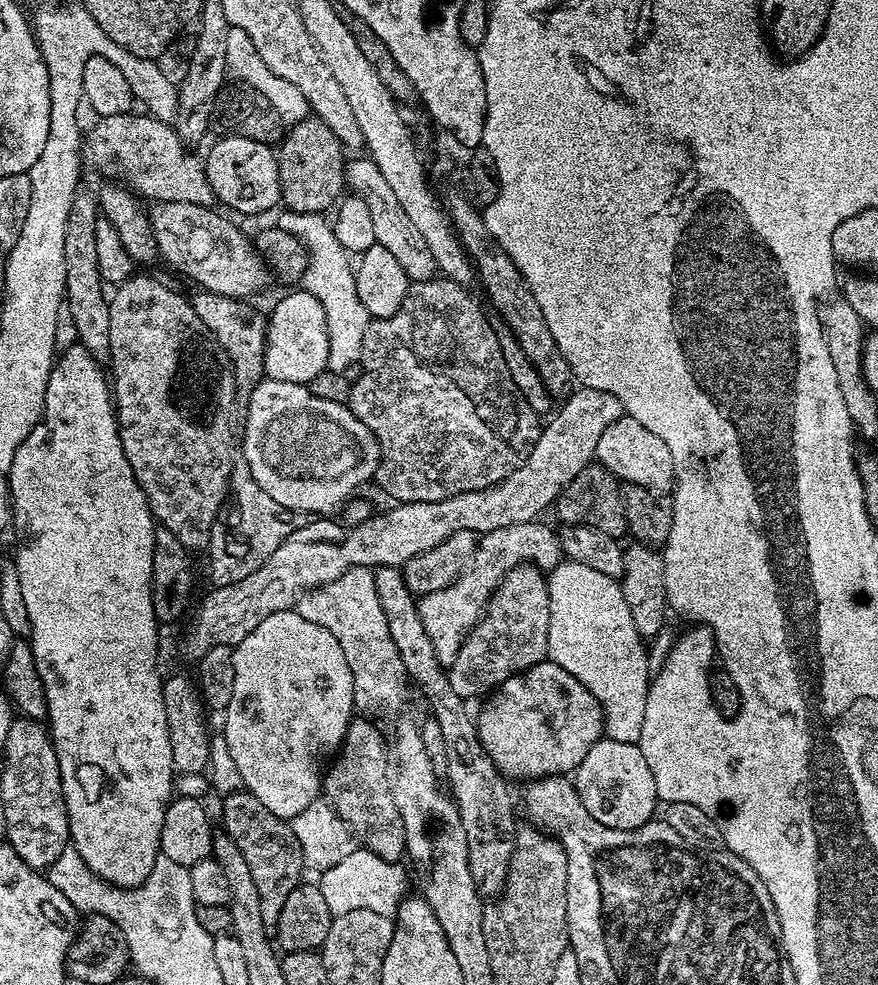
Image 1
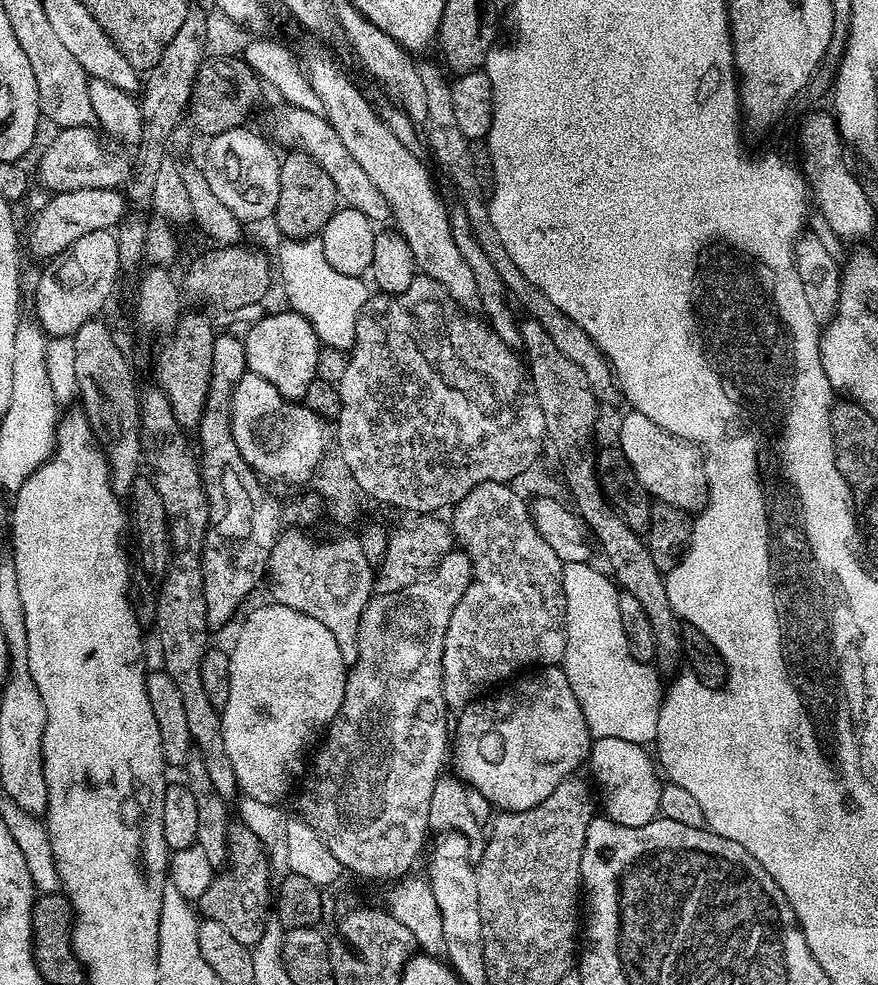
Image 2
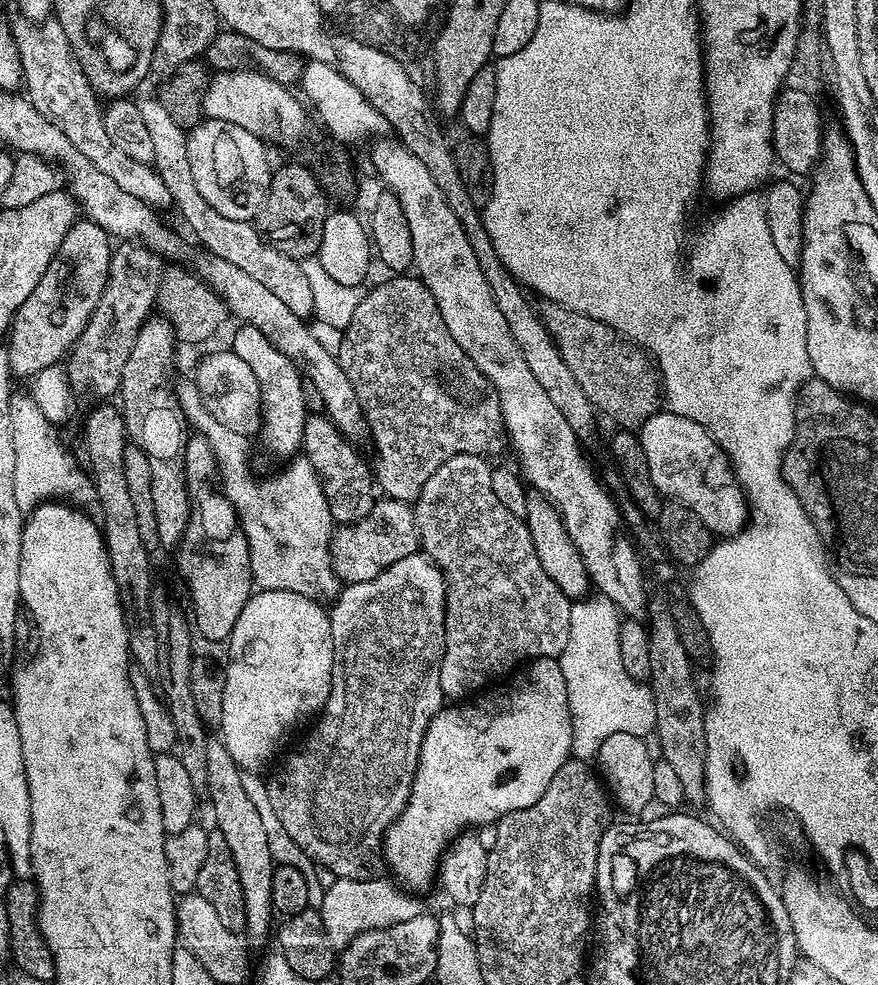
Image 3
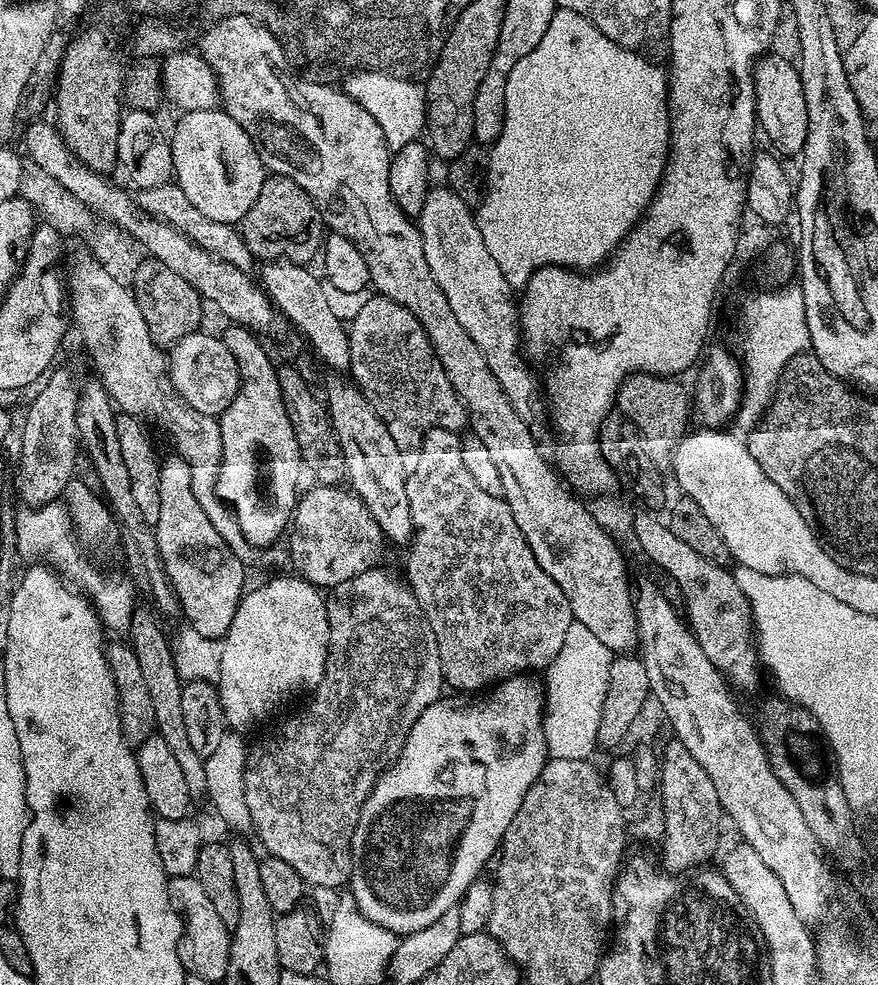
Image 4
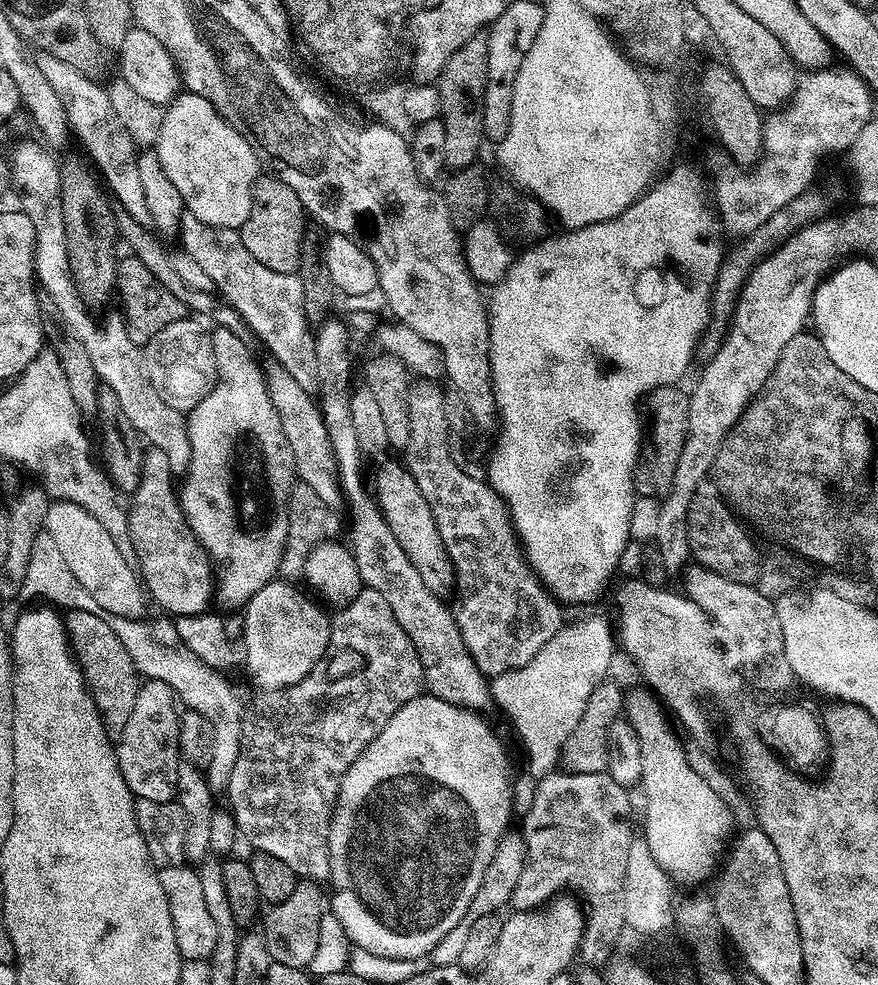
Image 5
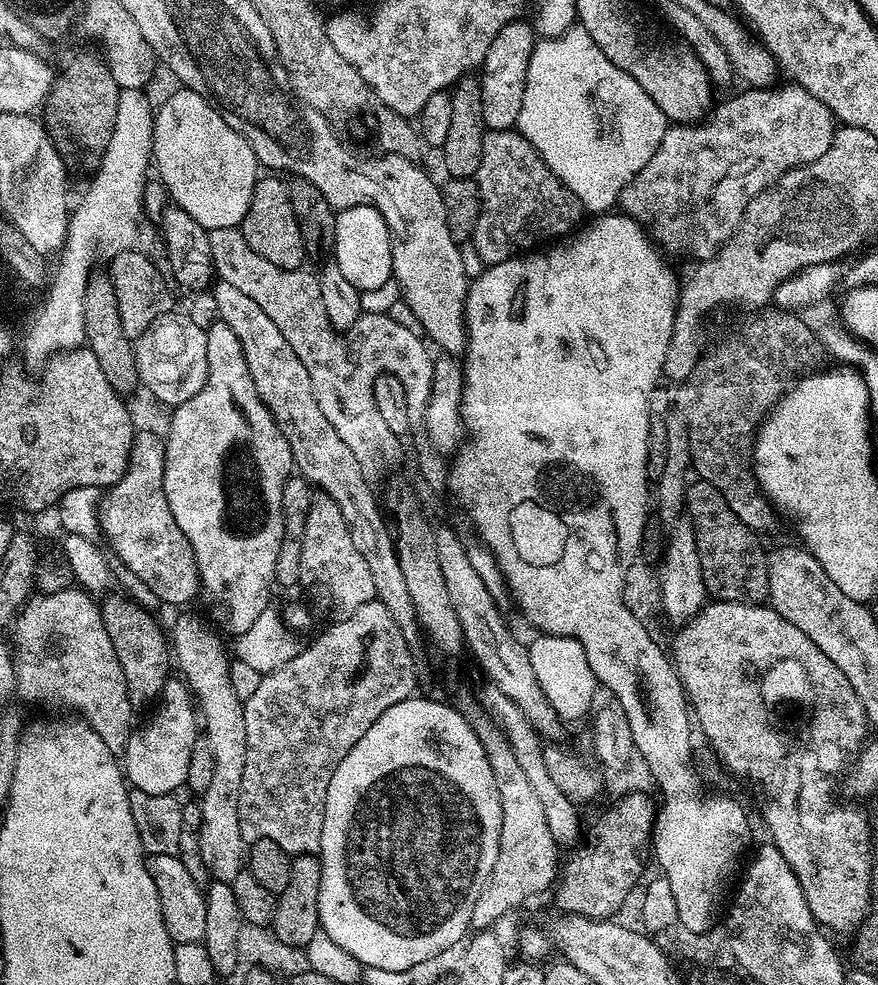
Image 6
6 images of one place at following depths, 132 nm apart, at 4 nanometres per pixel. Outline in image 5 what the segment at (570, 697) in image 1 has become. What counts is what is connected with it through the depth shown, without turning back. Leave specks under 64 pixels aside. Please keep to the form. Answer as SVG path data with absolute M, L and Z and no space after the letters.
M431 694L416 696L406 706L402 706L382 726L378 735L364 747L360 757L346 770L340 783L340 793L336 807L332 809L332 821L328 831L330 850L330 912L337 916L344 927L349 941L357 948L365 948L372 954L390 959L418 959L427 957L459 924L465 923L470 902L482 886L482 878L490 866L506 829L509 827L508 815L512 812L512 784L508 781L508 752L496 732L483 720L479 711L461 708Z

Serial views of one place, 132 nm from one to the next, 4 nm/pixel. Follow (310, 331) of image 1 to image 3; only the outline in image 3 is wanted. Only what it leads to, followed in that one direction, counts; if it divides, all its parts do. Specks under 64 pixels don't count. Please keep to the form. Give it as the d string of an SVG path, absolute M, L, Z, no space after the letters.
M241 323L238 328L240 329L232 336L230 351L238 354L238 358L242 358L242 362L246 362L250 370L254 370L254 378L258 378L260 383L262 427L258 433L258 440L276 456L295 457L301 451L304 420L310 414L304 407L305 381L294 362L277 347L272 346L266 335L254 325Z

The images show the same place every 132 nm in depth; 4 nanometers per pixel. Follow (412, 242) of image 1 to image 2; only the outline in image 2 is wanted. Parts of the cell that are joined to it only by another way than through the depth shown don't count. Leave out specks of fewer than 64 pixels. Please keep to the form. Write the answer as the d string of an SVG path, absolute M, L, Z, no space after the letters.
M284 106L281 109L276 116L276 132L280 135L281 142L289 144L289 149L302 151L310 158L314 158L314 162L318 162L318 166L322 166L322 170L330 174L337 197L347 207L362 210L362 214L366 214L366 218L370 218L373 225L387 225L384 223L389 223L393 217L386 198L380 193L378 186L370 182L370 174L364 173L362 166L358 166L357 160L347 152L346 145L338 139L338 134L334 131L334 126L330 126L328 119L320 112L310 112L291 106Z

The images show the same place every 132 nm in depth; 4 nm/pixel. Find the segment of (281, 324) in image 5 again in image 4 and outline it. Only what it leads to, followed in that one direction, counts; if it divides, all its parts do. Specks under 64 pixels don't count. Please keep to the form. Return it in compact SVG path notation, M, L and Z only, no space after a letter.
M169 182L153 188L142 188L135 193L134 199L141 212L146 212L163 223L168 223L174 230L185 235L190 242L196 243L202 250L208 251L218 259L245 270L251 269L251 264L254 264L253 254L244 244L239 231L226 222L214 222L214 218L206 218L206 214L202 214L202 210L198 210L198 206L194 206L194 202L186 198L186 194L182 194L179 184Z

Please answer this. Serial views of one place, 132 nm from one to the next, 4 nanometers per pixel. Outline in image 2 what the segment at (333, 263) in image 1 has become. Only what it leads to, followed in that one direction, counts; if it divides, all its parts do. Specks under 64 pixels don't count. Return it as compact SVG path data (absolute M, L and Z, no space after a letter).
M319 238L306 240L279 241L280 249L274 252L274 260L278 265L278 280L284 283L284 296L288 299L287 307L291 311L302 314L314 326L314 334L320 339L325 349L337 348L347 353L356 341L356 323L362 306L368 301L370 288L359 276L338 274L330 262L326 262L326 254L322 250Z

